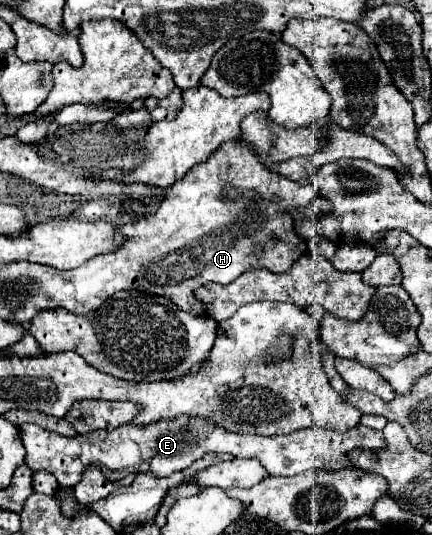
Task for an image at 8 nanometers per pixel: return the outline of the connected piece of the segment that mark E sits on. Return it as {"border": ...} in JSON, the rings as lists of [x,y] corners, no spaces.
{"border":[[[175,416],[171,420],[159,420],[147,426],[123,424],[115,430],[93,430],[87,434],[77,434],[73,438],[43,430],[37,424],[23,424],[21,440],[27,450],[25,464],[31,470],[53,472],[61,488],[73,488],[79,484],[83,470],[87,466],[97,466],[101,470],[113,472],[151,472],[157,478],[169,476],[189,468],[195,460],[211,452],[233,454],[235,458],[257,458],[269,474],[273,476],[295,476],[305,470],[339,470],[349,466],[347,452],[353,448],[383,448],[383,432],[355,426],[347,432],[335,432],[321,426],[309,426],[283,436],[257,436],[257,434],[237,434],[217,426],[211,420],[199,416]]]}

